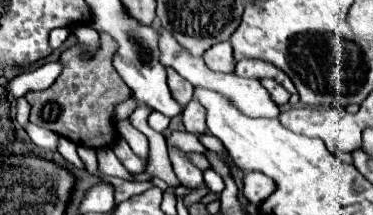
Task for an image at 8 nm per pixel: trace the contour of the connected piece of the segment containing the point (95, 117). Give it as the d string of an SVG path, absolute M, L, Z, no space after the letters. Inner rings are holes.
M109 36L99 38L99 50L93 54L83 52L79 42L75 42L59 56L59 64L63 70L49 88L25 94L27 102L31 104L31 122L87 148L113 146L113 140L117 140L113 110L119 102L127 100L131 92L129 86L117 76L117 72L109 68Z

